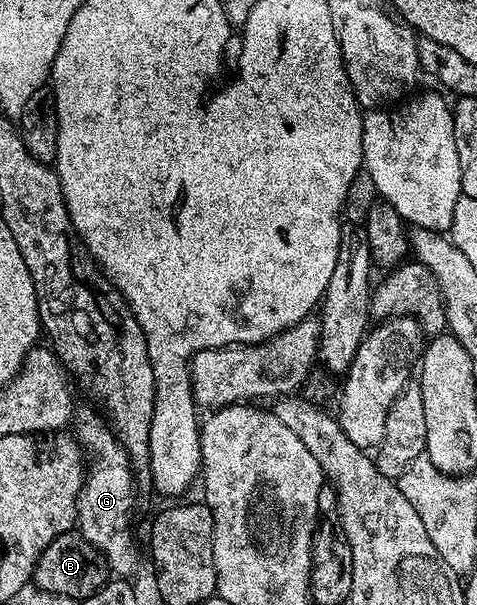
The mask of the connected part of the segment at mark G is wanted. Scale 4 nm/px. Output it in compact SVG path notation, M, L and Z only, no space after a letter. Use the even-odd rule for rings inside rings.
M82 409L74 415L74 436L79 441L81 450L87 451L84 482L76 504L76 525L80 534L104 556L109 570L117 578L132 579L140 569L140 549L132 534L134 473L130 468L128 454L121 449L115 433L103 420L100 421Z

